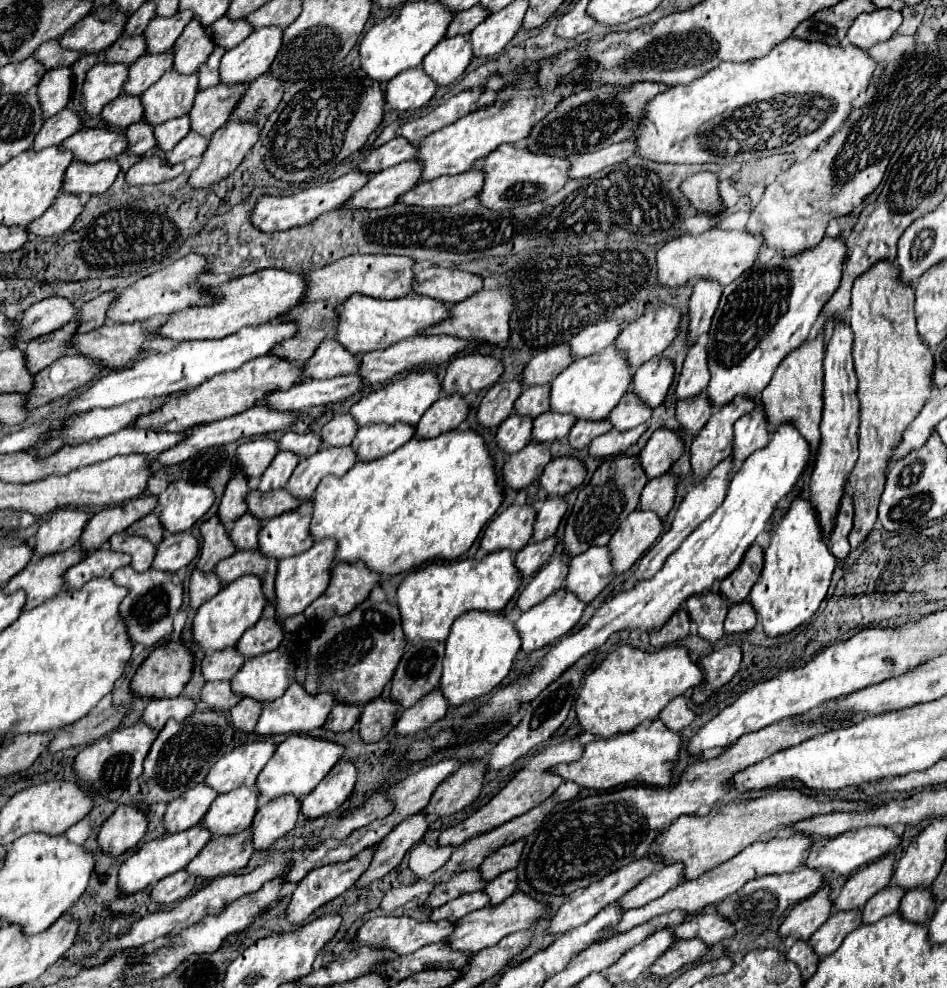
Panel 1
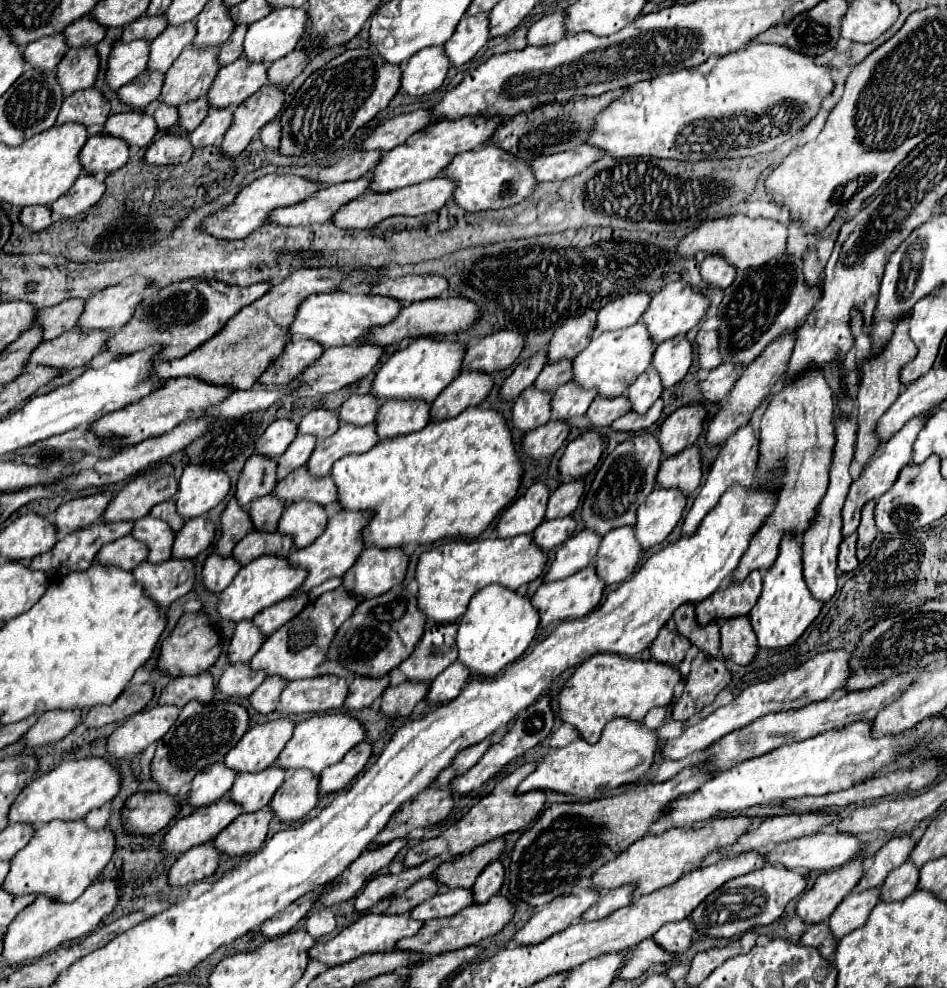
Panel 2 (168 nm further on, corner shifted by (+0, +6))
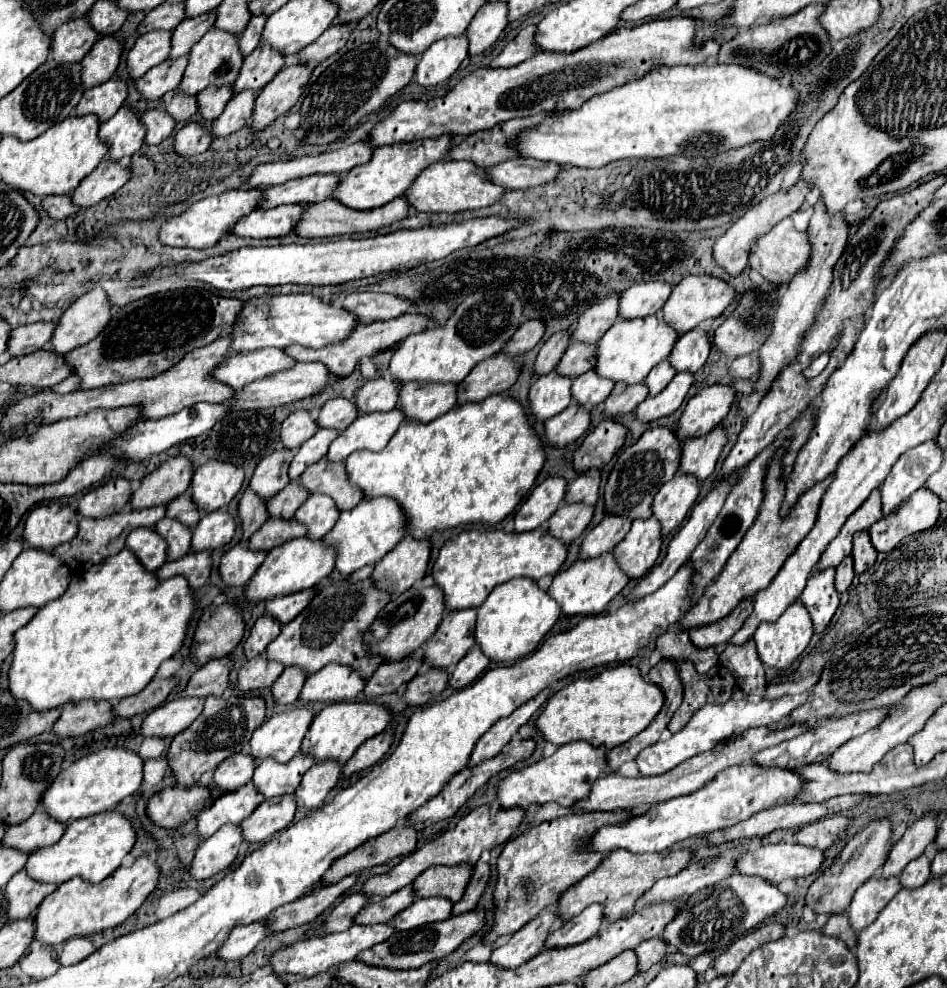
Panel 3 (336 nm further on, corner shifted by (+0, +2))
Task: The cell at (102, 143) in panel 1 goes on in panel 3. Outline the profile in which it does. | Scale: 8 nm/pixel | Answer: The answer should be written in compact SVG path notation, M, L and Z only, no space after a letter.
M148 109L146 113L142 113L140 123L146 129L144 143L148 145L162 143L174 131L174 125L176 125L176 121L166 111L158 111L158 109Z

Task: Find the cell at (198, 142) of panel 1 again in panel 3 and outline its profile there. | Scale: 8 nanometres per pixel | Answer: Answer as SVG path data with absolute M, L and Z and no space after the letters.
M244 91L236 97L232 97L228 101L228 105L224 107L222 115L218 119L214 119L208 129L212 139L228 137L230 133L242 129L252 115L252 105L254 105L254 91Z

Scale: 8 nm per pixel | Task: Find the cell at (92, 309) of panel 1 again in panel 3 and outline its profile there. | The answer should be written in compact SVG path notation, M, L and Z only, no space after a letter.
M38 321L32 325L20 325L12 329L8 351L14 357L20 357L20 355L28 355L38 349L44 349L50 345L54 329L56 329L56 321Z

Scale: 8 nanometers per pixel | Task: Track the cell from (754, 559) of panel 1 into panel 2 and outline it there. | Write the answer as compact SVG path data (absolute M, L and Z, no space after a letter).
M754 571L738 585L730 583L728 587L720 589L716 597L708 597L708 601L696 605L698 625L708 625L712 621L726 621L732 617L748 615L760 597L760 591L762 591L760 571Z

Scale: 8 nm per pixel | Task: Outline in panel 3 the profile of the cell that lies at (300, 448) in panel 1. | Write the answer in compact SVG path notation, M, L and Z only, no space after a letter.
M338 397L338 399L330 399L328 403L324 403L316 423L322 429L344 431L356 417L358 417L358 409L356 409L354 401Z

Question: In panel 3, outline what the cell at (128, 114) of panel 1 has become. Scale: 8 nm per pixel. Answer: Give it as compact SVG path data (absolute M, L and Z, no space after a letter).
M180 57L176 61L162 61L160 65L152 67L136 81L136 91L146 101L160 99L164 93L178 87L182 73L186 69L186 63L188 63L188 57Z

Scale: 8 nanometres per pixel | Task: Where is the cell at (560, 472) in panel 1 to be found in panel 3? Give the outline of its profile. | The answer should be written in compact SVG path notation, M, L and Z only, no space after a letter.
M612 419L600 421L596 425L596 429L592 429L582 445L574 451L574 461L572 467L576 473L586 473L592 467L594 469L602 469L612 457L614 453L624 445L628 429Z

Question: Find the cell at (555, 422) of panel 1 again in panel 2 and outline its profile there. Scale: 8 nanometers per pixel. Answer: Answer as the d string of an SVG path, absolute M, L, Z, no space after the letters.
M568 381L554 391L552 417L570 421L576 415L584 415L596 395L598 395L596 389L584 389L576 385L576 381Z

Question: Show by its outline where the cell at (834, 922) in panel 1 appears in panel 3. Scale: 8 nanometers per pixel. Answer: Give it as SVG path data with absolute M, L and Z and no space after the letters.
M872 877L868 883L860 885L848 905L848 921L854 933L862 931L872 923L878 913L884 909L884 905L900 891L900 881L898 877L890 879L878 879Z

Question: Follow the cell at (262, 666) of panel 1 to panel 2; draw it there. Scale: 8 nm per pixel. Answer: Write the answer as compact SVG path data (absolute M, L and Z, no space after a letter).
M338 587L334 591L320 595L316 601L308 603L294 619L290 619L278 631L274 631L270 637L266 637L264 645L250 661L250 667L264 669L268 675L282 675L286 681L318 677L324 673L354 679L352 671L344 669L338 661L328 659L328 649L330 649L330 643L332 643L338 627L354 613L354 609L358 607L358 601L360 599L348 595L348 591L344 587Z

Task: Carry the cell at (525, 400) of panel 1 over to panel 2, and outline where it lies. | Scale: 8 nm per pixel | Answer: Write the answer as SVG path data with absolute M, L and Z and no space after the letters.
M560 359L560 361L554 361L554 363L550 363L542 369L534 387L552 393L556 387L568 383L570 379L572 379L572 361L570 359Z

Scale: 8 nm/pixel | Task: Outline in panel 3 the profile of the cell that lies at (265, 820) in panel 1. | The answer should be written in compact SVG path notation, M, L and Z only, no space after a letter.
M324 761L312 765L312 769L308 769L308 773L302 777L300 787L294 793L298 805L310 811L322 807L328 791L336 785L340 777L342 777L342 765L336 761Z

